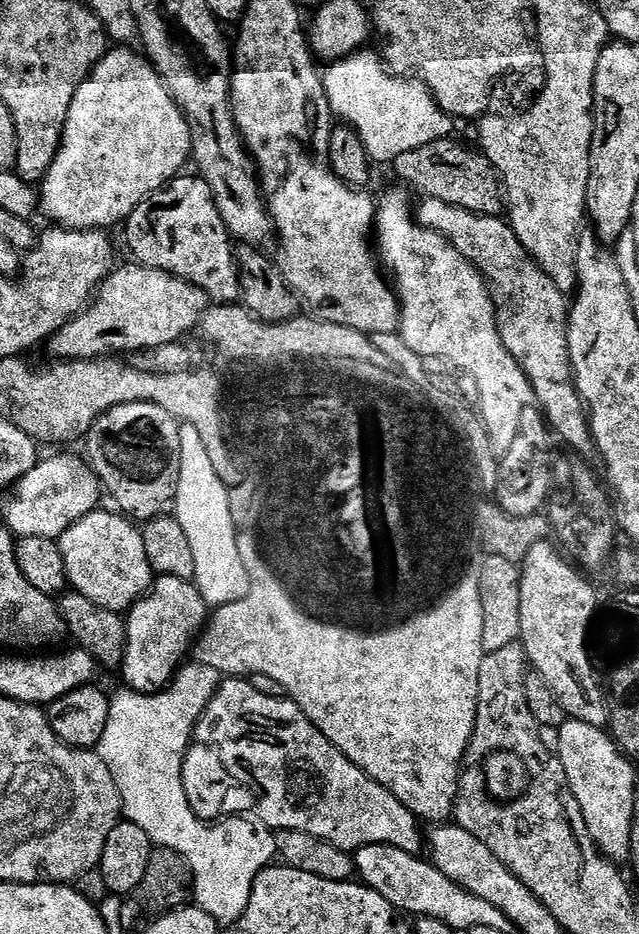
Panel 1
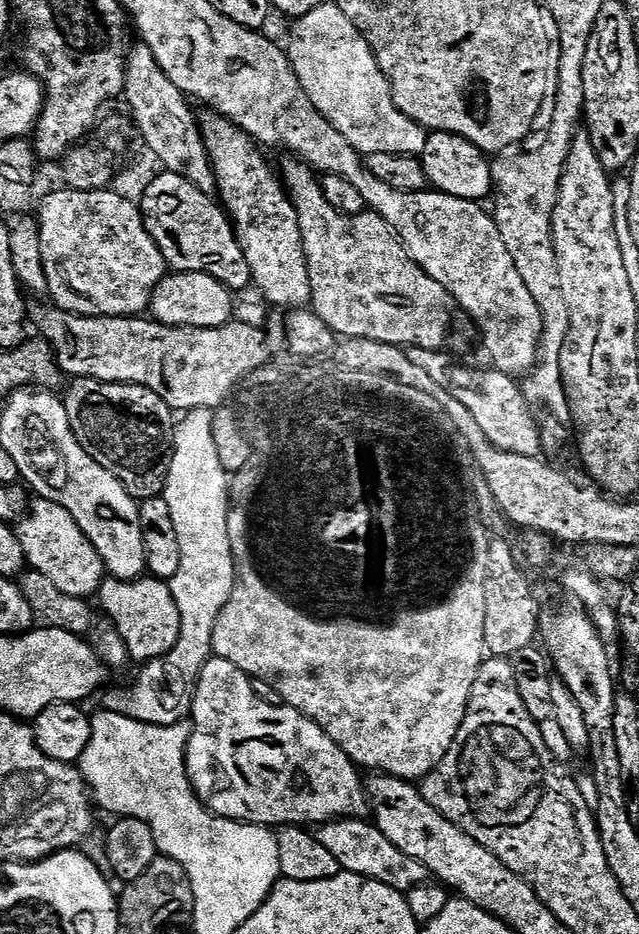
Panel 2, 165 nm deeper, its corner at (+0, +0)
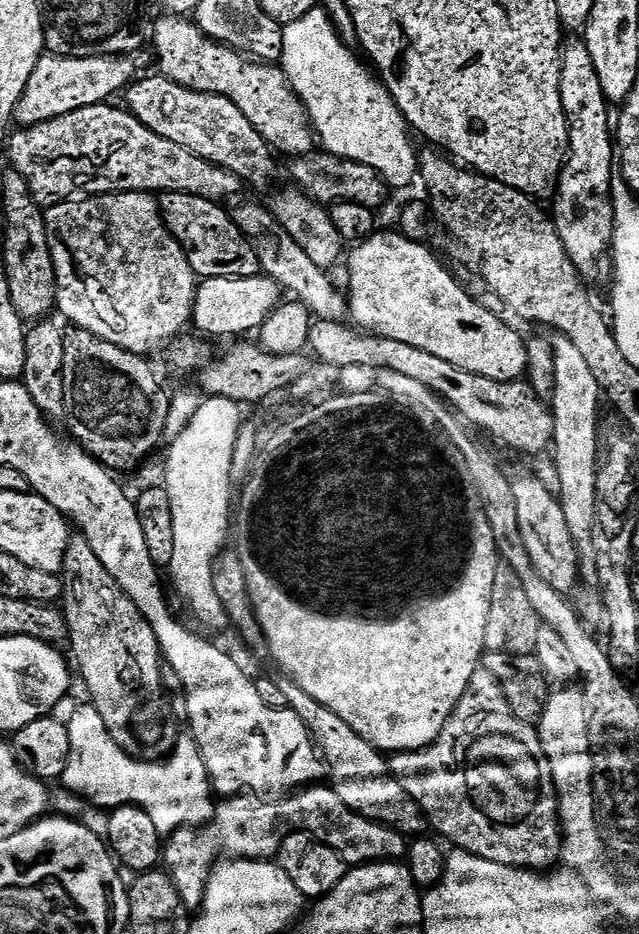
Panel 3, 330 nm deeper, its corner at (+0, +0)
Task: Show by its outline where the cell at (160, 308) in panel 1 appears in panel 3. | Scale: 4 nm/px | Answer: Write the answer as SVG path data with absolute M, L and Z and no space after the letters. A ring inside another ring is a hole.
M209 276L201 279L198 284L198 295L194 309L195 323L200 323L200 328L205 337L212 336L232 336L228 338L240 338L243 332L255 333L262 325L264 319L276 309L277 304L282 300L282 289L274 280L269 280L267 276L247 276L246 278L214 278Z

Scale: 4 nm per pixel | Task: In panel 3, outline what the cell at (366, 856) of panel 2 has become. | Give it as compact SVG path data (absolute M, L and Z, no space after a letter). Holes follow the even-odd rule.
M308 786L297 790L283 798L276 798L273 804L247 804L244 798L228 798L217 807L215 816L203 826L185 826L176 829L167 837L162 848L162 864L168 876L174 882L178 894L182 898L184 907L189 910L199 909L204 902L204 891L208 885L210 869L217 863L216 852L224 852L225 857L237 860L272 860L279 857L282 842L292 832L308 832L314 838L329 844L346 863L353 867L363 864L379 863L384 859L400 860L407 855L408 842L400 833L387 828L383 824L374 823L350 810L338 798L336 789L331 786Z

